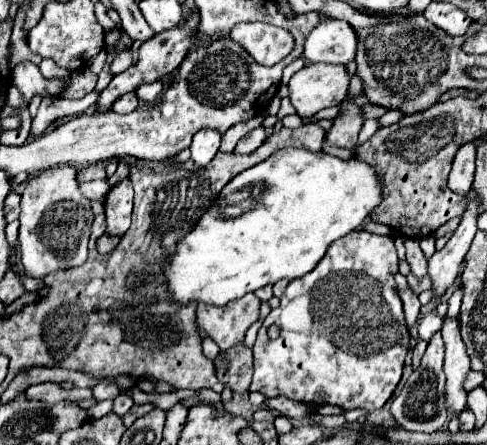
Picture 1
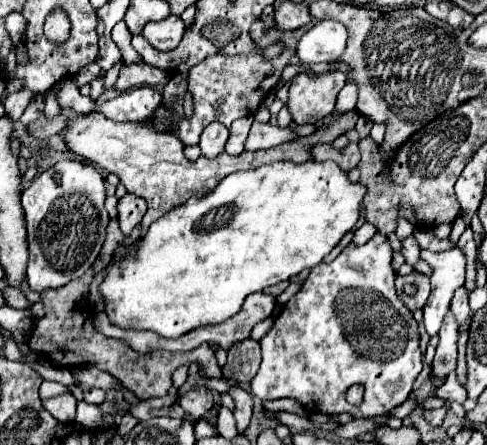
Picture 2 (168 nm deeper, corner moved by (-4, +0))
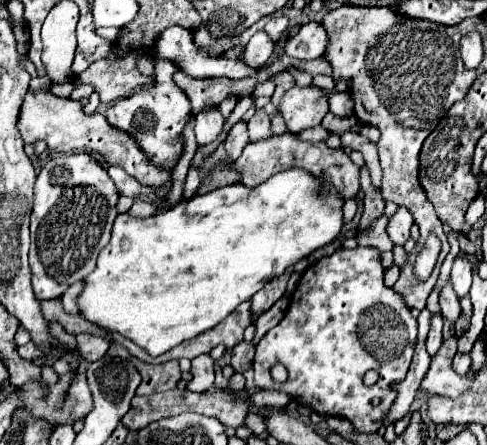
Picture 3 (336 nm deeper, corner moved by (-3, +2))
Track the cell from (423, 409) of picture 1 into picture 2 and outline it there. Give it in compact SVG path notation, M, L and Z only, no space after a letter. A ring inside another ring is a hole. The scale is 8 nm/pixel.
M447 313L441 329L439 329L439 343L431 363L431 375L447 377L457 363L457 323L451 313Z

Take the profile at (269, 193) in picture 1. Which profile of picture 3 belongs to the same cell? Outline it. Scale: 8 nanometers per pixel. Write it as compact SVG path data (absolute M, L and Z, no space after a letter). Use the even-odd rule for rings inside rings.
M288 169L254 189L232 183L146 219L118 215L110 243L100 251L96 269L84 279L78 311L86 321L120 333L158 357L178 343L216 327L270 279L282 275L286 267L332 243L344 225L342 205L344 201L336 193L328 193L318 179L302 169Z

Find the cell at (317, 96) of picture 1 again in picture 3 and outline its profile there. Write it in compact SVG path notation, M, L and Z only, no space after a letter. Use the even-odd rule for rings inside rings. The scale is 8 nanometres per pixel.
M292 87L284 93L278 107L290 133L302 133L304 129L322 123L328 113L328 97L318 87Z

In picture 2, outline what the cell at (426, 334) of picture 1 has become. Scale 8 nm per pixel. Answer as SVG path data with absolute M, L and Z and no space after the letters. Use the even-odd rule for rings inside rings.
M453 247L449 251L433 253L433 251L421 251L421 257L431 265L431 295L427 299L427 305L423 307L425 311L425 329L433 337L441 323L443 317L449 311L451 297L455 289L465 285L465 267L467 267L467 257L465 251L459 247Z

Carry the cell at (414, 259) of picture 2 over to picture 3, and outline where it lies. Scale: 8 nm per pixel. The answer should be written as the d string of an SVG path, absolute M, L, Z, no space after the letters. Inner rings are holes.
M398 207L398 211L388 219L388 225L386 225L386 231L390 235L390 239L396 243L396 245L404 245L410 237L410 227L412 227L414 219L410 215L410 211L406 207Z

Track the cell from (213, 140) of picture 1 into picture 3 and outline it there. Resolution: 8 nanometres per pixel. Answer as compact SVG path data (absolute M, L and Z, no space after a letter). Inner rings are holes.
M204 107L198 115L196 115L196 125L194 125L194 131L196 131L196 141L198 145L208 145L212 143L220 131L222 131L222 125L224 125L224 119L220 115L220 111L216 107Z

